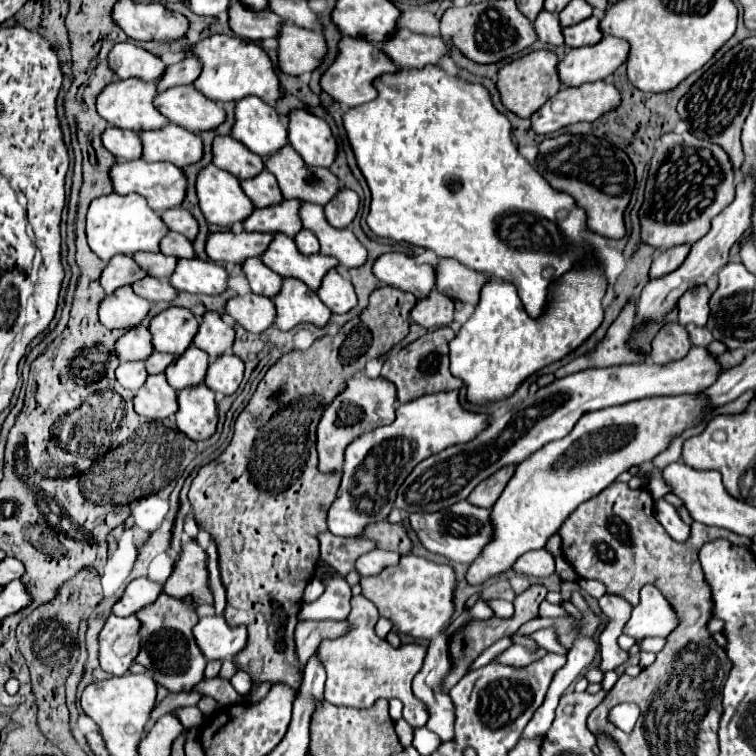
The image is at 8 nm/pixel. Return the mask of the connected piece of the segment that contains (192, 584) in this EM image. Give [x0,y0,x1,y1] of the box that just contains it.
[164,542,214,608]

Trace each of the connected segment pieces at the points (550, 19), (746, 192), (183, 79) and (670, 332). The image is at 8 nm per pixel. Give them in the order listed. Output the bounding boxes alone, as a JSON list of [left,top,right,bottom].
[[534,10,564,46],[636,180,752,322],[158,56,202,90],[650,324,690,364]]

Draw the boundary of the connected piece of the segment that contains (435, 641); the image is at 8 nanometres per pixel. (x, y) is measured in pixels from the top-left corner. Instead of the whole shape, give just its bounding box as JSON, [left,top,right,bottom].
[362,554,456,742]

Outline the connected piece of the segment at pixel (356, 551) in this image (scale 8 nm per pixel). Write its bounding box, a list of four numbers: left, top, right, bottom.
[318,532,376,577]

